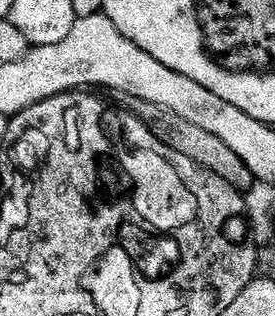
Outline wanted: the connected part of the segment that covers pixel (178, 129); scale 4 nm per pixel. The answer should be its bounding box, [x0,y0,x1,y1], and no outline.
[131,99,255,192]

